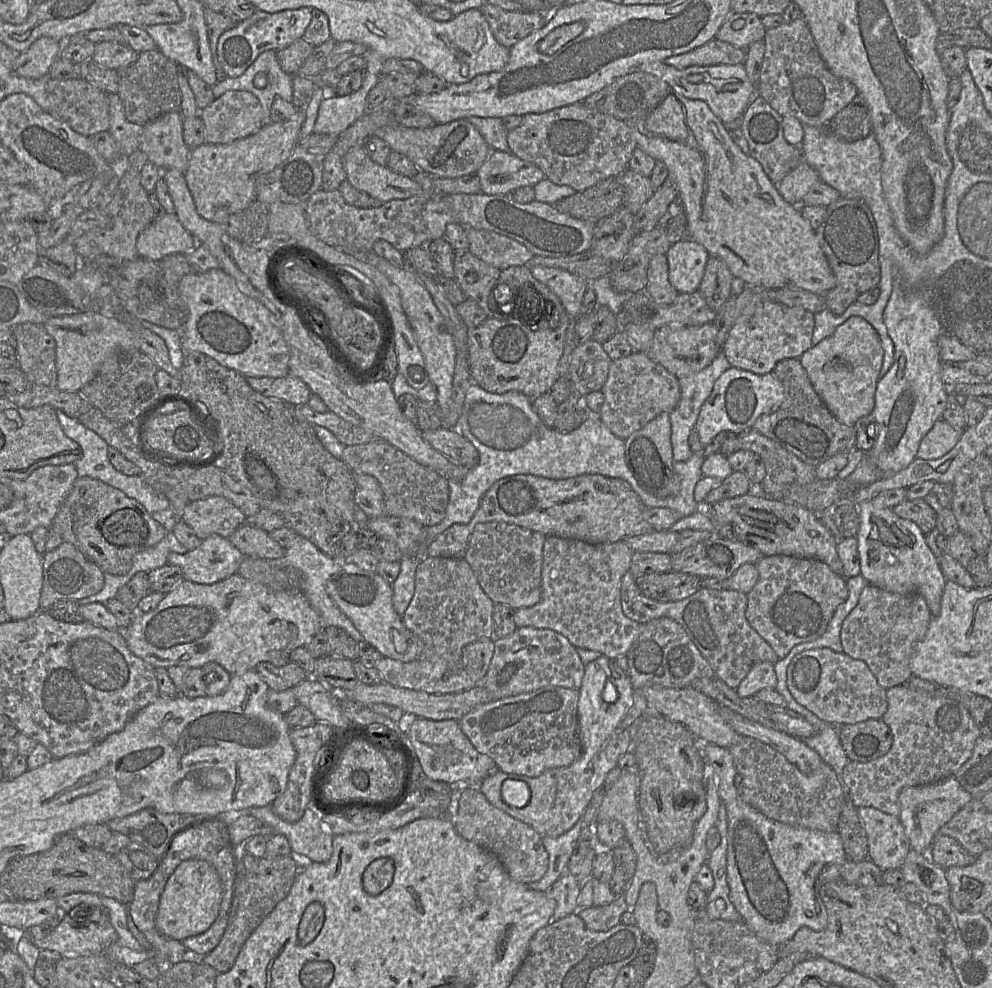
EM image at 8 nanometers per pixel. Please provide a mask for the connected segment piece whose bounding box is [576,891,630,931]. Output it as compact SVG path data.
M625 891L605 906L578 909L577 915L592 931L607 931L620 923L621 915L630 909L625 900Z

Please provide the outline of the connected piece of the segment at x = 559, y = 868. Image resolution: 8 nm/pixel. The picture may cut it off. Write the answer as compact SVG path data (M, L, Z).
M582 816L568 831L558 837L543 836L542 843L548 853L549 864L544 876L527 884L536 891L549 891L551 886L566 872L567 863L576 846L582 829Z

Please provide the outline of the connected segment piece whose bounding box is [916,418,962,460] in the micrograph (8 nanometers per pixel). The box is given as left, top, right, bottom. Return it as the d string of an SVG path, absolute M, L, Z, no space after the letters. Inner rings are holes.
M940 418L922 438L916 457L923 460L941 458L955 447L961 433Z

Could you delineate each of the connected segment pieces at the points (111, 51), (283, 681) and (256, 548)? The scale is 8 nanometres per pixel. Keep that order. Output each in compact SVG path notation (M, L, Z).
M100 42L95 44L92 61L100 66L120 71L133 64L139 53L123 42Z
M264 661L260 662L255 670L269 688L275 691L293 688L307 679L306 672L292 661L281 667Z
M245 523L228 539L245 556L272 560L281 559L285 554L285 548L268 532Z

